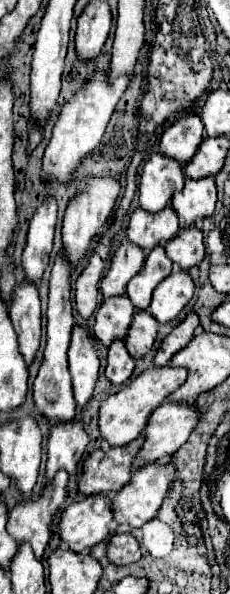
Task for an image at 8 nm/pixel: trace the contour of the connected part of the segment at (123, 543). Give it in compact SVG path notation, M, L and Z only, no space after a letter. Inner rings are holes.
M122 532L122 534L114 534L108 540L106 546L106 556L112 564L116 566L126 566L126 564L134 564L140 560L140 544L138 540L130 534L130 532Z

